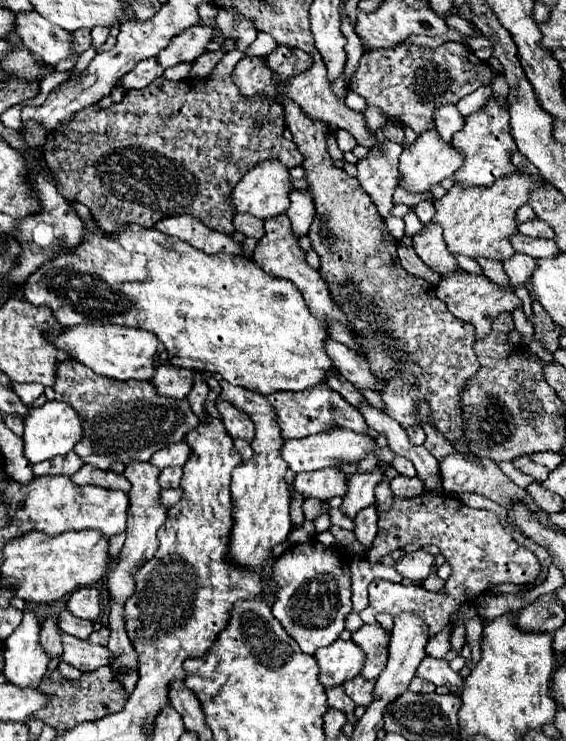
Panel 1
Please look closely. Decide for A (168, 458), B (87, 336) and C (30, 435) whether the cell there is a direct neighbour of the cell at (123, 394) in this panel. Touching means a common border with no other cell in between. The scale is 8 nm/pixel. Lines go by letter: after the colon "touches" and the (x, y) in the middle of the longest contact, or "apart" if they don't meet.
A: touches (164, 447)
B: touches (107, 375)
C: touches (77, 415)

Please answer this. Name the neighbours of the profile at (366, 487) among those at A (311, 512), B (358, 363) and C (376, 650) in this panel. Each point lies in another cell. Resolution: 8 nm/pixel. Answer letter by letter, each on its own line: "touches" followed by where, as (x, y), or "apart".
A: apart
B: apart
C: apart

